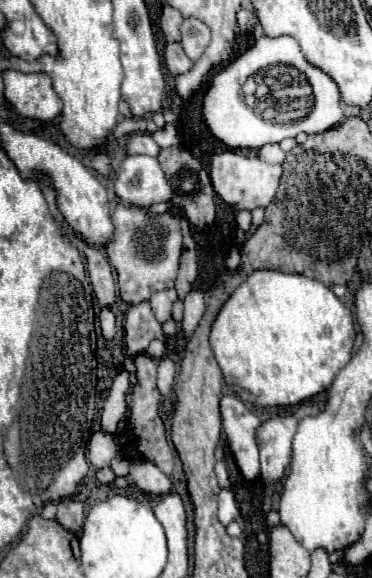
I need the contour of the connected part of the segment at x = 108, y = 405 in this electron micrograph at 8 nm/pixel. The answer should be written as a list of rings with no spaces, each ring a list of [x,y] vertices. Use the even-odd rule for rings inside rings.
[[[128,371],[120,373],[120,379],[112,381],[112,387],[108,391],[106,403],[104,403],[104,413],[102,413],[102,429],[116,433],[118,421],[122,419],[126,411],[126,391],[128,391]]]

